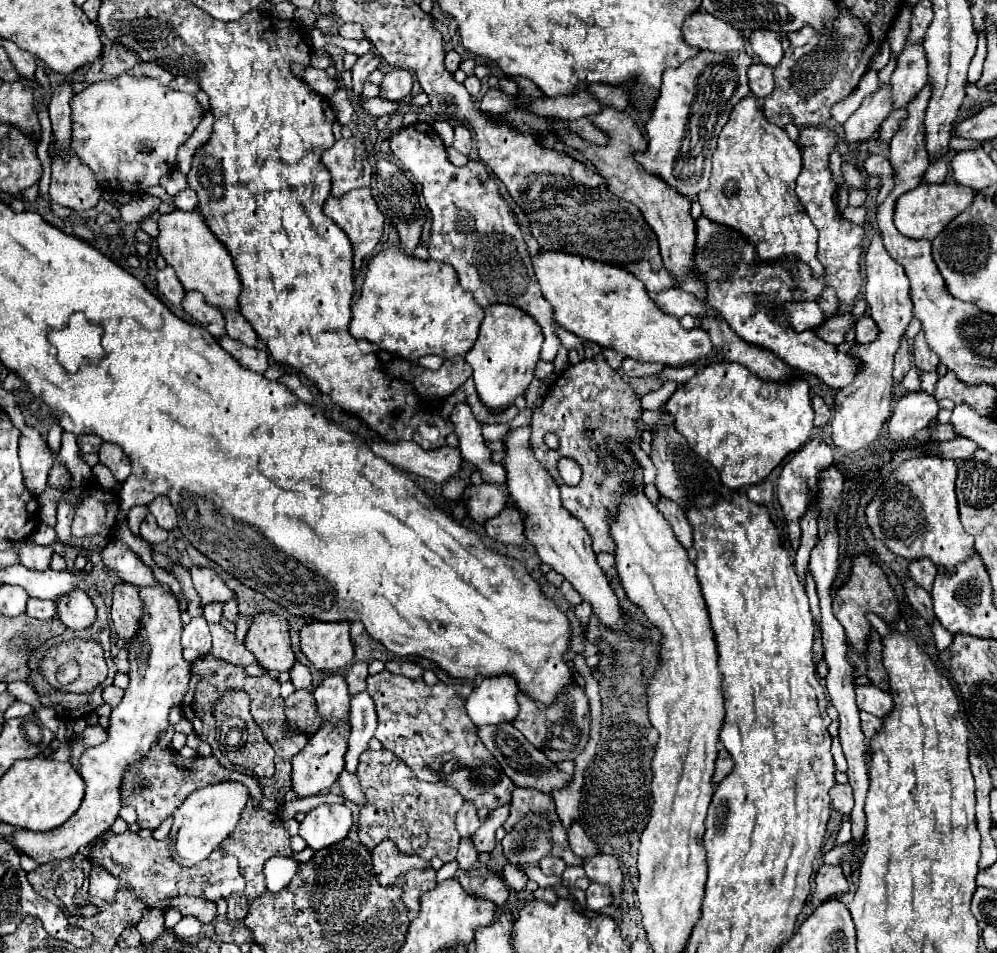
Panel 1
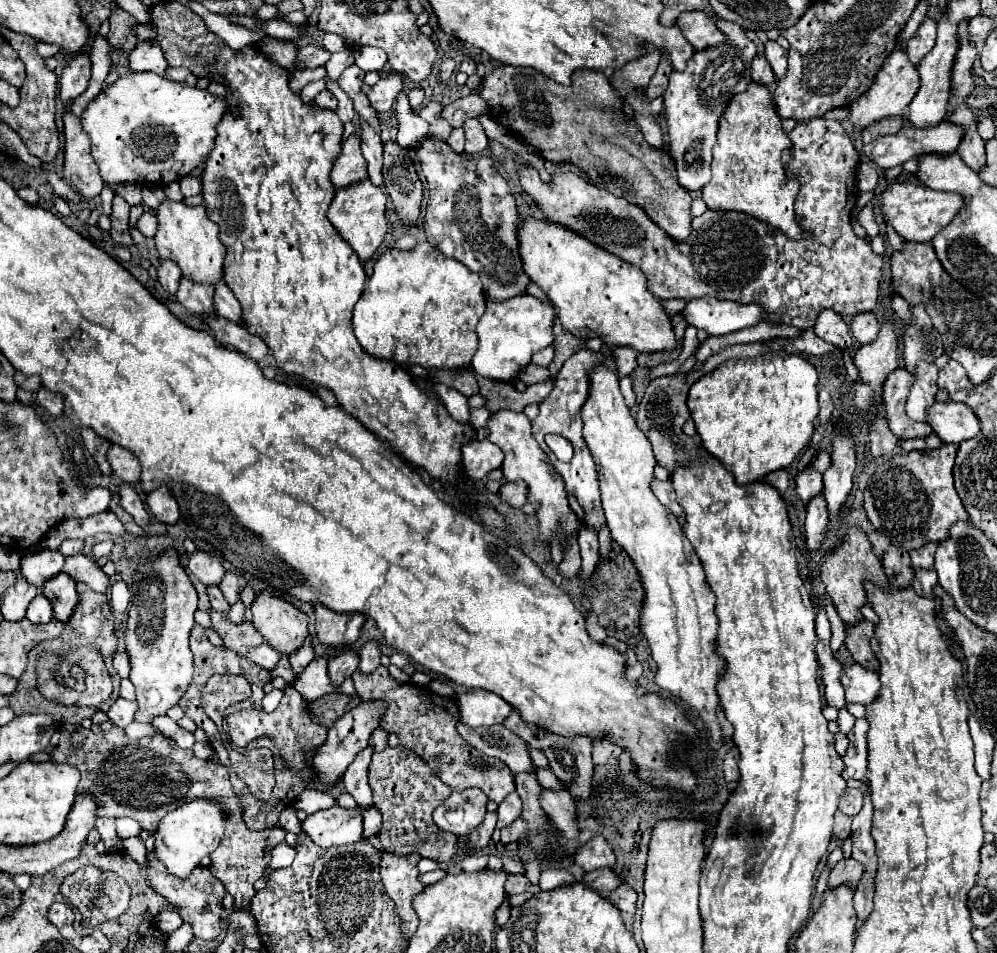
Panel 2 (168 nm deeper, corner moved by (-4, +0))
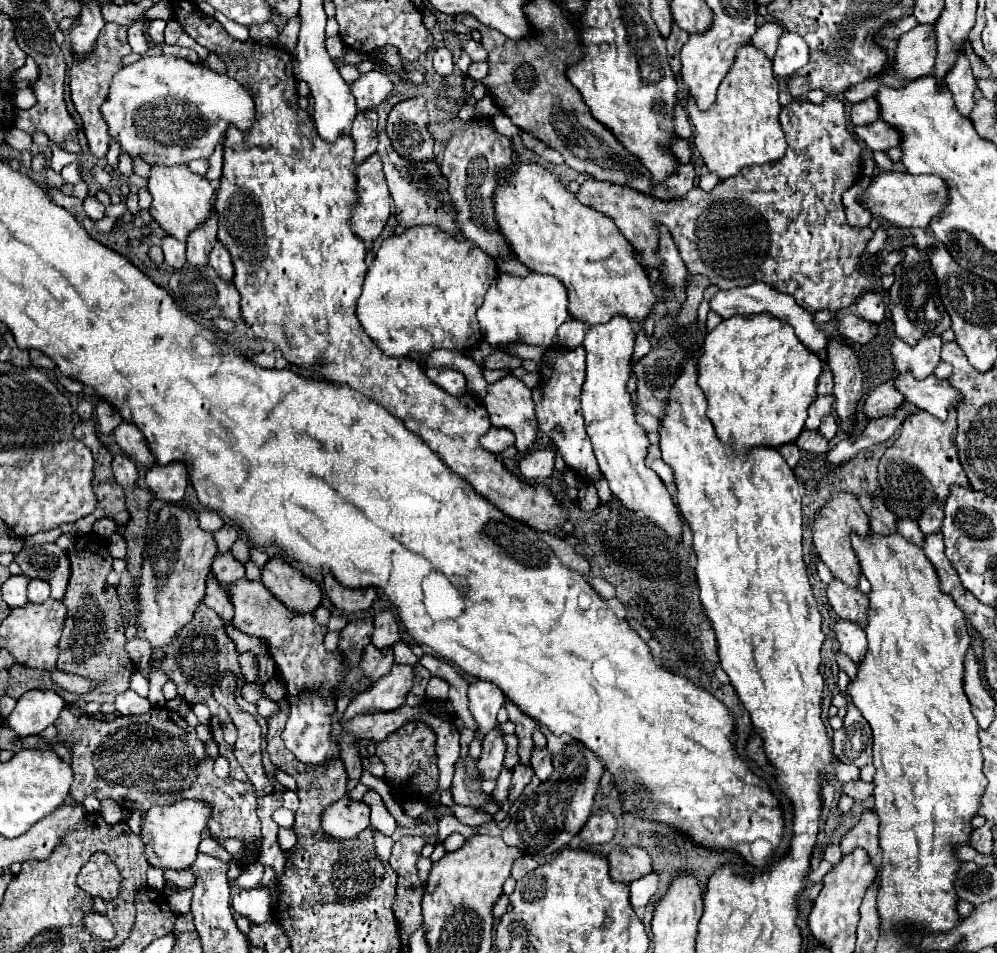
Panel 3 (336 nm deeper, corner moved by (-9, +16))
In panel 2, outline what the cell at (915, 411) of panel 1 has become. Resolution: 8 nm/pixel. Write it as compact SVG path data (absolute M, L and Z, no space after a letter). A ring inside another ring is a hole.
M918 364L912 374L914 374L914 382L910 386L906 414L912 420L926 420L926 408L934 402L938 390L936 384L938 368L936 364Z

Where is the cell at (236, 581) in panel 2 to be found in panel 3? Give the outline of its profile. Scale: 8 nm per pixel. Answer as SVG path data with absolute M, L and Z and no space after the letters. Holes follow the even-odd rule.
M237 540L237 542L233 544L231 554L233 554L241 564L247 564L249 558L251 558L251 554L249 554L249 546L247 546L243 540Z

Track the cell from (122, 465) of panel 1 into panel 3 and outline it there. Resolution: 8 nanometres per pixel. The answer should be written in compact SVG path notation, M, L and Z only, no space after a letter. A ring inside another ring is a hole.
M121 422L115 428L113 436L115 436L115 442L119 444L121 452L125 456L129 456L131 460L135 460L137 464L149 468L155 462L153 456L151 456L151 452L149 452L149 446L147 446L145 436L139 432L139 428L135 428L135 424Z

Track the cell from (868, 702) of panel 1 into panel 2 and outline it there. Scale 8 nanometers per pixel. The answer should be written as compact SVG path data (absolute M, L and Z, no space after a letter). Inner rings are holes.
M858 662L842 666L840 682L846 690L846 702L848 704L860 702L866 706L878 696L878 690L880 690L878 672L874 672L872 668L864 668Z

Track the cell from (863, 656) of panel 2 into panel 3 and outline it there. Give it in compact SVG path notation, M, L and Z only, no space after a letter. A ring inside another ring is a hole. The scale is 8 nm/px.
M833 580L833 584L827 588L827 600L833 608L833 612L841 620L857 622L863 630L867 626L867 596L861 594L857 588L849 588L839 580Z

